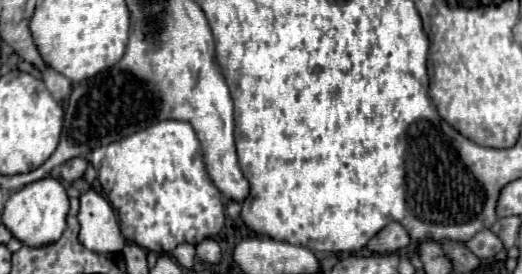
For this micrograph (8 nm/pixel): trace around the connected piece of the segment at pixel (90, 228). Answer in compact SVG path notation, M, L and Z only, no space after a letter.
M88 189L80 195L80 233L78 239L84 247L96 253L118 253L124 249L126 241L120 235L118 219L108 203L100 193Z

